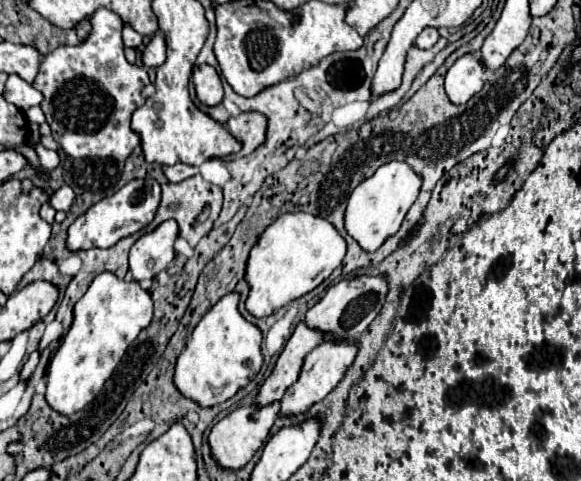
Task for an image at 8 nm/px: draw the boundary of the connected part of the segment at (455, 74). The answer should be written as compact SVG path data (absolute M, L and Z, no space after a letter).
M464 55L460 57L446 73L446 95L454 105L464 105L472 95L476 95L484 81L484 65L480 65L480 59L474 55Z

